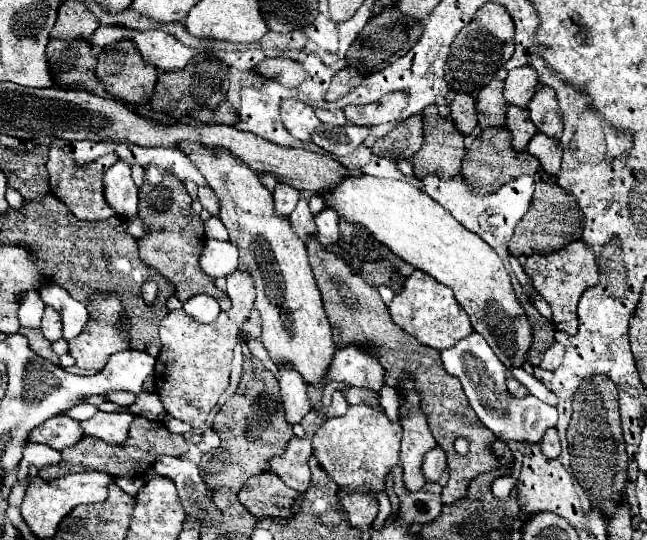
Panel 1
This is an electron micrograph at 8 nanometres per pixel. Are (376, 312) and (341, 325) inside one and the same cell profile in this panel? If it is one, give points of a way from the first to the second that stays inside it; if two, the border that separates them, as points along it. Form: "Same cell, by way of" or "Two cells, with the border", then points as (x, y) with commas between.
Same cell, by way of (357, 320)

